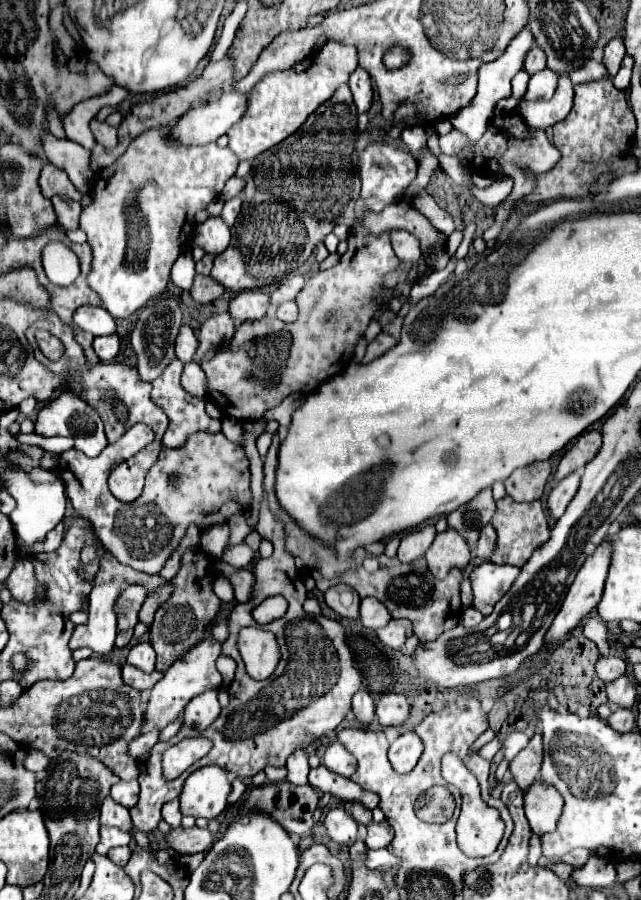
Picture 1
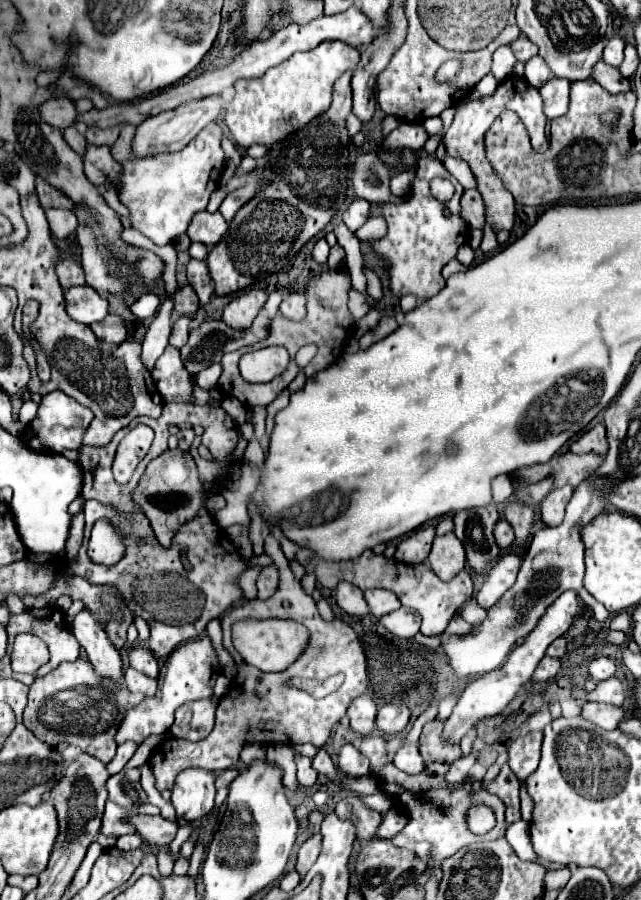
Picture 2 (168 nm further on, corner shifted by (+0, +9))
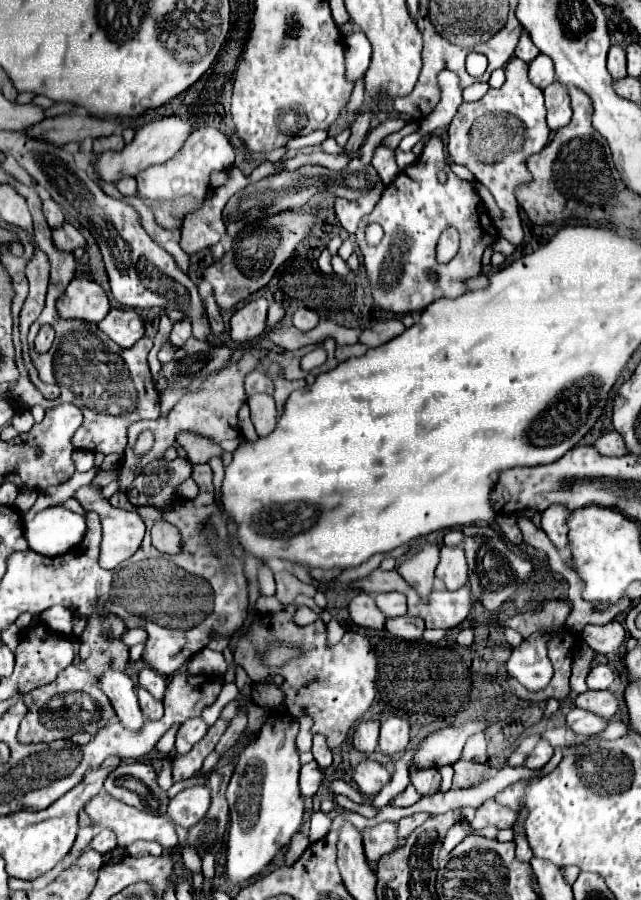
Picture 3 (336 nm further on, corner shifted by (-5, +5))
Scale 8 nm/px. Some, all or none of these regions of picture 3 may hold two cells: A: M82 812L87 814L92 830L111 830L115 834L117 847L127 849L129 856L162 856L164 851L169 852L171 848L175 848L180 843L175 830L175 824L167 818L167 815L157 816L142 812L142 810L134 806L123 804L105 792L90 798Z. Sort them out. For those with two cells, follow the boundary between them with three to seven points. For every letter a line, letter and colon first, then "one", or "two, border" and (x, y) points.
A: two, border (126, 848), (137, 839), (143, 839), (156, 841), (165, 850)

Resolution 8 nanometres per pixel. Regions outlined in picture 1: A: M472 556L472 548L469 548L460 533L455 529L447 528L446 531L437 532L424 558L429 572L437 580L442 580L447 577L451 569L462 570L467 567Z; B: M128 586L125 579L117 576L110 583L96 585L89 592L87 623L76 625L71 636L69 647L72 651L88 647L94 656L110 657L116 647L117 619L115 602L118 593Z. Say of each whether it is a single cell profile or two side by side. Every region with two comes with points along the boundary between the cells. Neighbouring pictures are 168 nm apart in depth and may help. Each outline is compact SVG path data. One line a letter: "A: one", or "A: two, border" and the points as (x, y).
A: one
B: one

